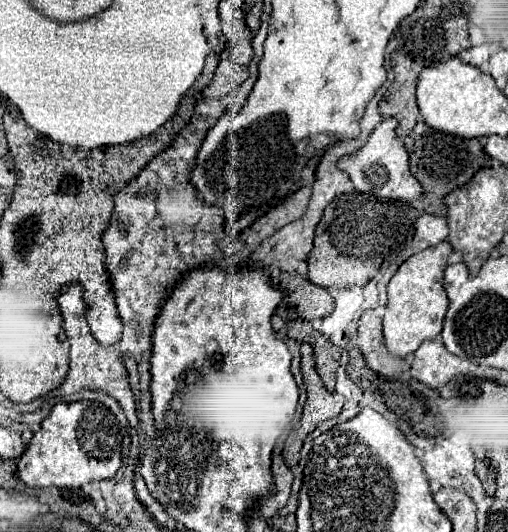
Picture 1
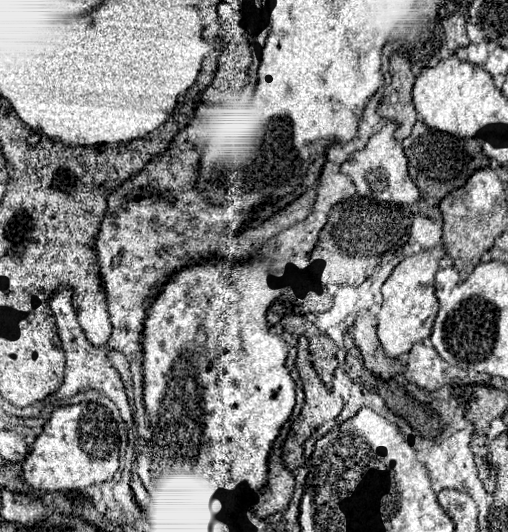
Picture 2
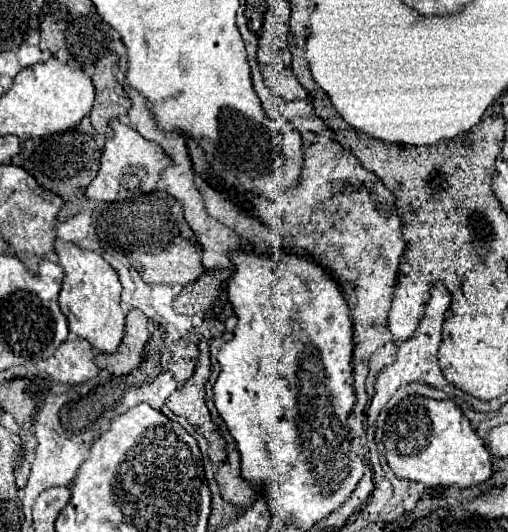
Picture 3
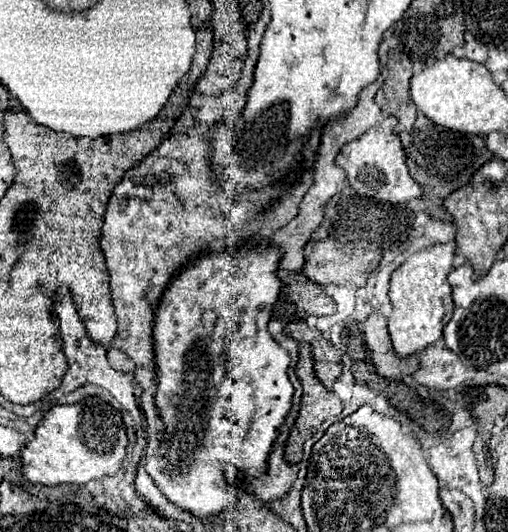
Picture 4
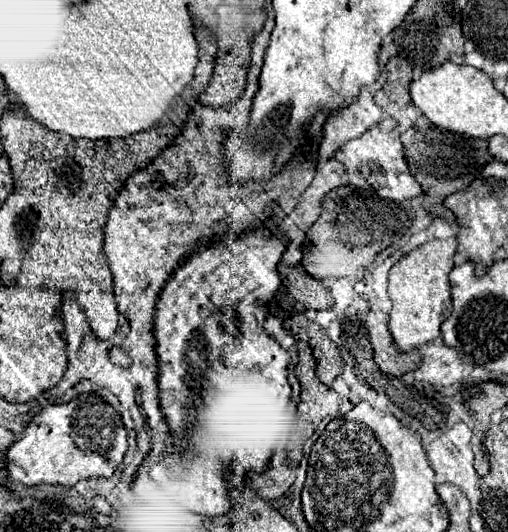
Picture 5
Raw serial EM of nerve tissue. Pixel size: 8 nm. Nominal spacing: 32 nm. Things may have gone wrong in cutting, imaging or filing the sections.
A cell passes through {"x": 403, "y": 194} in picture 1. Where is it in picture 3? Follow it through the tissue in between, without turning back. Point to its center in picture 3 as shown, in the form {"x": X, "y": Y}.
{"x": 129, "y": 165}

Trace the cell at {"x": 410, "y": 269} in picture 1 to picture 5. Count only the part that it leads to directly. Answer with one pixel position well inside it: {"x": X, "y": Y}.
{"x": 419, "y": 290}

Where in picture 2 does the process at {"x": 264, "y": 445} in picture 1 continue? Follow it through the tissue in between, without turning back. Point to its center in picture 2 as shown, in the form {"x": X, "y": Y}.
{"x": 211, "y": 386}

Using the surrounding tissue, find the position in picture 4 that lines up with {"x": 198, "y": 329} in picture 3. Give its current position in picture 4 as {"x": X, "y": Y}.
{"x": 310, "y": 331}

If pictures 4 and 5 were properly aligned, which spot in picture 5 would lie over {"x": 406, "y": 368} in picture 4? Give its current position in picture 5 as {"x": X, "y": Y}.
{"x": 405, "y": 366}

